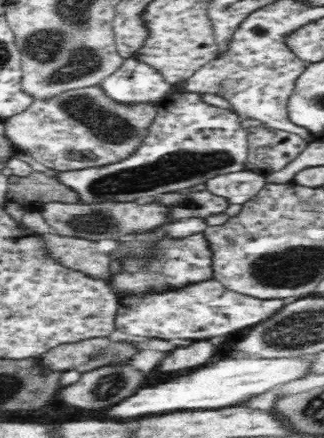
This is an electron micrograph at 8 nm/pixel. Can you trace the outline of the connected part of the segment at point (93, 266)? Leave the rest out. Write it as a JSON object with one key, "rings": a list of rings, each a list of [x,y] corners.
{"rings":[[[44,234],[50,254],[67,267],[77,269],[97,279],[108,279],[108,254],[99,251],[93,240]]]}

